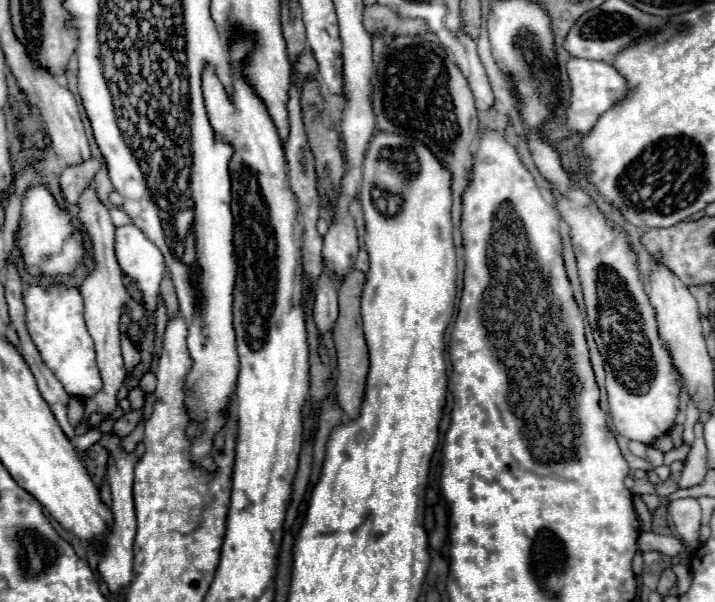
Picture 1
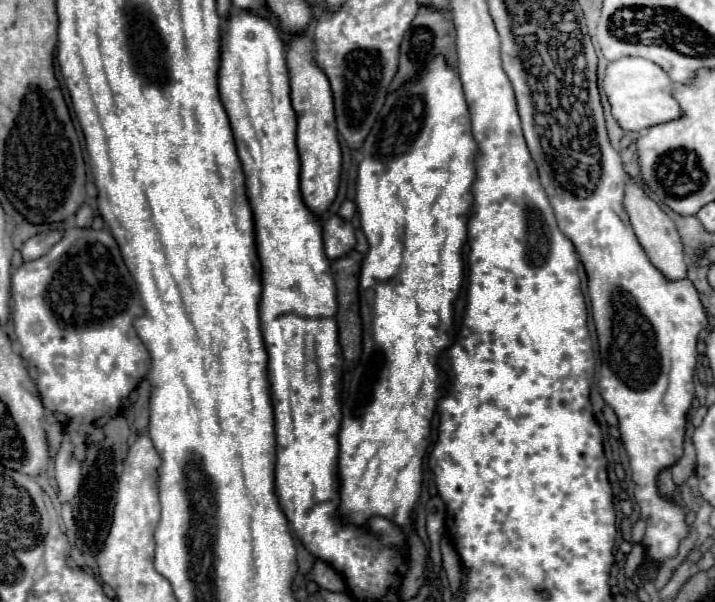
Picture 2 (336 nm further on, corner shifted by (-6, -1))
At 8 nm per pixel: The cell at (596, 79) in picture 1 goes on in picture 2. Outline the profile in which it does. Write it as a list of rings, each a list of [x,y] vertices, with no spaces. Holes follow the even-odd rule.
[[[622,57],[606,67],[602,89],[612,105],[612,115],[622,131],[638,133],[650,125],[672,121],[680,115],[680,107],[672,97],[674,83],[662,67],[642,57]]]

